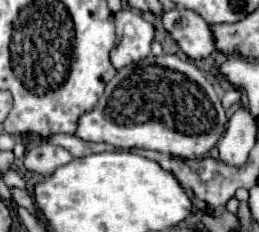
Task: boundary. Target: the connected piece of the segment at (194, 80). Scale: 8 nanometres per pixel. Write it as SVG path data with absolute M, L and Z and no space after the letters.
M148 55L120 69L106 85L96 109L78 119L76 137L104 141L118 149L154 149L182 159L202 159L224 135L228 117L206 75L176 55Z

